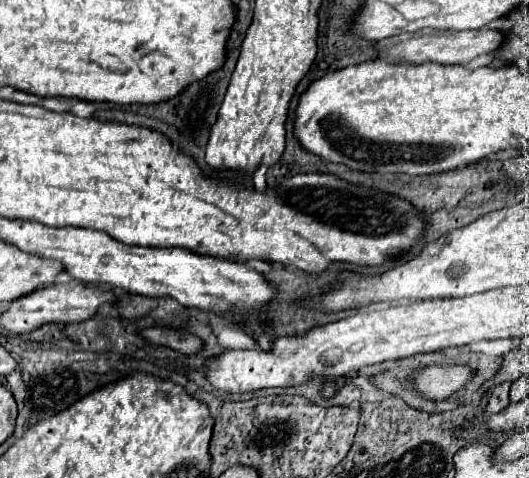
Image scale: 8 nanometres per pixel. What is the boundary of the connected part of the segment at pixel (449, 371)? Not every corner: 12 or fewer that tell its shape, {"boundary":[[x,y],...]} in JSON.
{"boundary":[[465,365],[419,371],[423,397],[447,399],[471,379]]}

